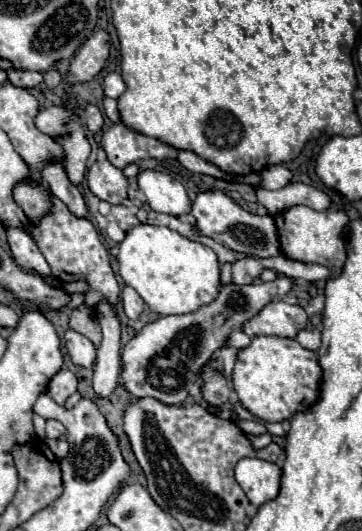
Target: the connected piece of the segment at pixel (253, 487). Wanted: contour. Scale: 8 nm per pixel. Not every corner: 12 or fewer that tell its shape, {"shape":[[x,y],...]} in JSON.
{"shape":[[240,459],[236,481],[254,507],[278,497],[280,467]]}

